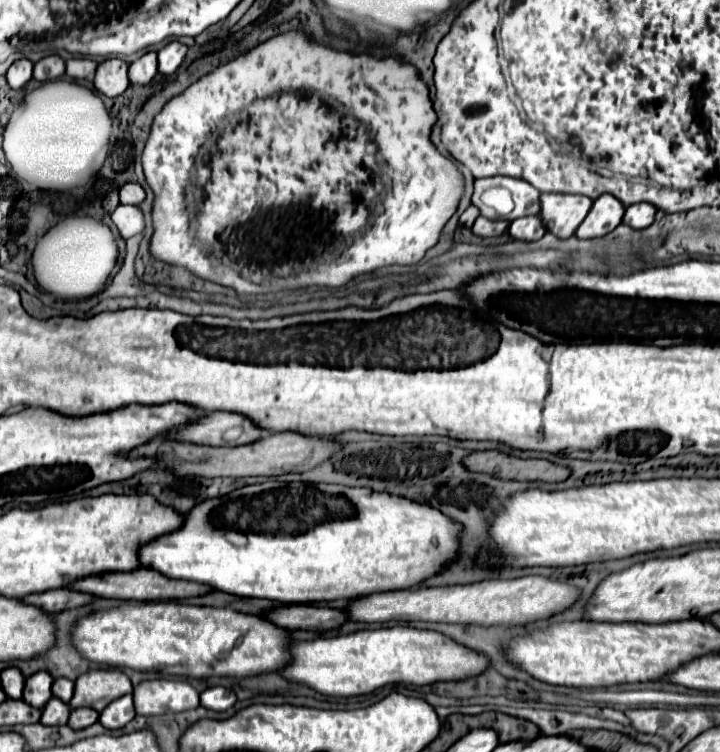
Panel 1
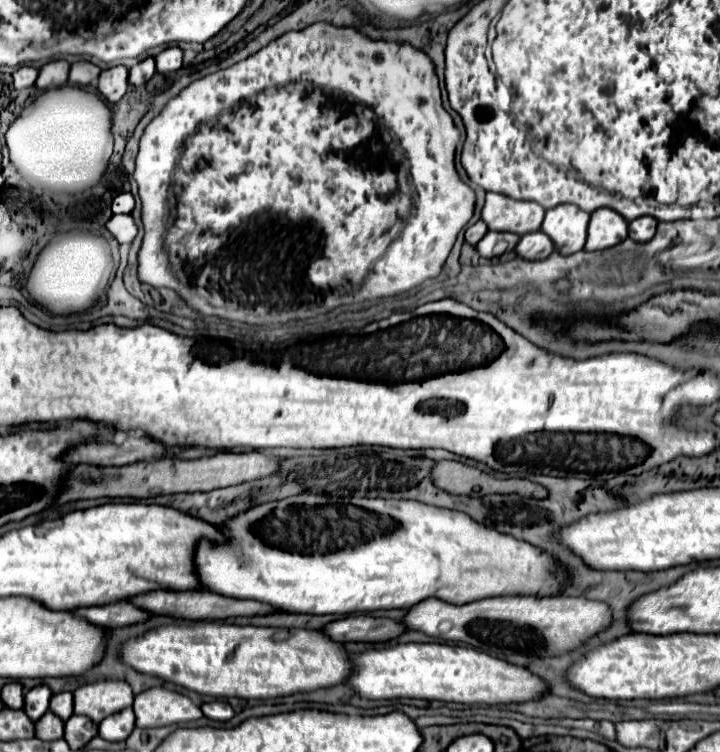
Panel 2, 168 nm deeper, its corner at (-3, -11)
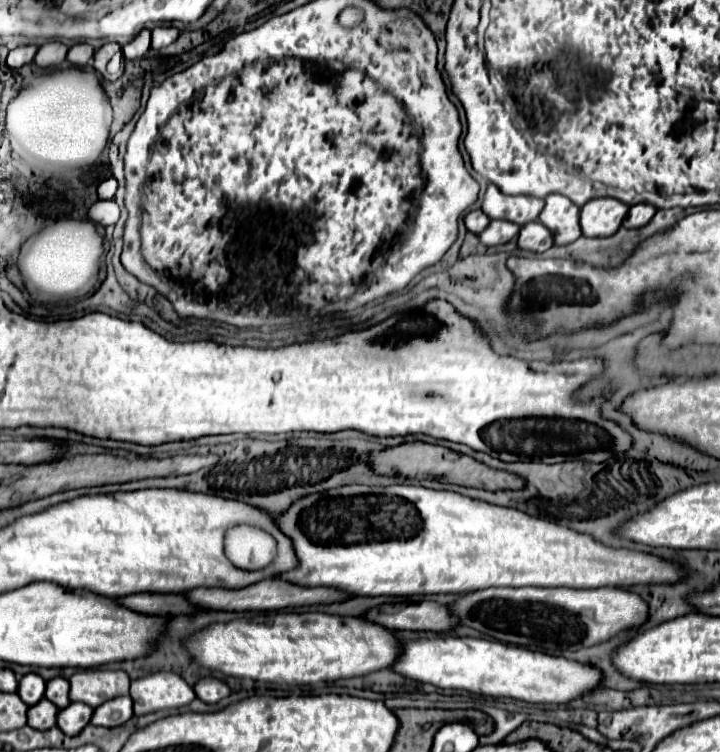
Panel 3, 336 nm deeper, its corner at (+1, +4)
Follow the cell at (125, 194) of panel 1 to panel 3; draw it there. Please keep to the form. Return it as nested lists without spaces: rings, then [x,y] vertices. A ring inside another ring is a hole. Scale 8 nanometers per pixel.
[[[115,177],[105,179],[105,181],[99,185],[97,193],[99,193],[99,199],[113,199],[115,193],[117,193],[117,179],[115,179]]]

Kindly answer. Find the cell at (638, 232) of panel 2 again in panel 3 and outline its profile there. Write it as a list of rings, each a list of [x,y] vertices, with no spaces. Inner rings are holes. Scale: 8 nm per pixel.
[[[649,203],[633,205],[633,207],[629,207],[629,213],[627,213],[625,221],[623,221],[623,227],[627,227],[627,229],[643,227],[643,225],[647,225],[647,223],[653,219],[655,211],[657,211],[657,209],[655,209],[653,205],[649,205]]]

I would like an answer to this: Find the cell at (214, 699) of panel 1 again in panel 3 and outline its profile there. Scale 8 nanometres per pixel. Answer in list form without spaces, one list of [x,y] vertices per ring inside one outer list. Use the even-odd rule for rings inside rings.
[[[205,677],[195,685],[195,693],[205,703],[217,703],[229,695],[229,687],[215,677]]]

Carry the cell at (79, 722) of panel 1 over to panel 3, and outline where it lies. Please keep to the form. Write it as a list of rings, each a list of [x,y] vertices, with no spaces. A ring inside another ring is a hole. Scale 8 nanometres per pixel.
[[[71,703],[63,711],[59,711],[57,727],[63,729],[63,733],[67,733],[67,735],[75,735],[91,721],[91,715],[93,715],[93,709],[89,705]]]

